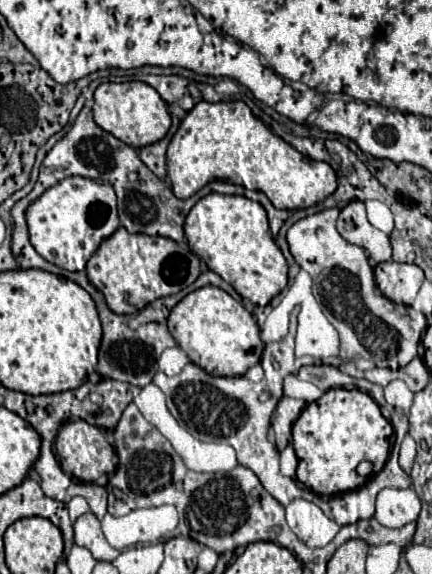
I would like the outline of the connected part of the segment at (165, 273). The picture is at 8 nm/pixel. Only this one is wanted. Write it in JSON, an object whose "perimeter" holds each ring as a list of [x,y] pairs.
{"perimeter":[[[118,227],[88,259],[86,273],[92,285],[104,293],[114,313],[136,313],[154,299],[174,295],[194,283],[200,275],[200,259],[186,245],[166,237],[128,233],[124,227]]]}

